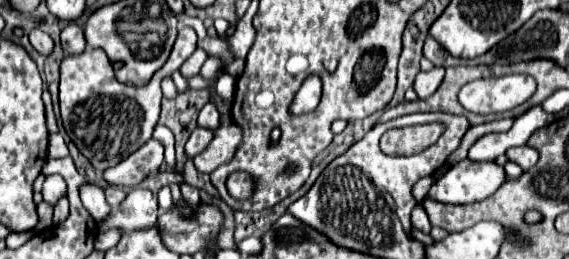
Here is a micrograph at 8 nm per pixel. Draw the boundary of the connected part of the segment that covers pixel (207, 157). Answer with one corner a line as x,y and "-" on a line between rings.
229,112
229,124
220,124
207,150
193,158
197,170
210,174
221,164
229,162
241,144
242,135
242,129
233,123

